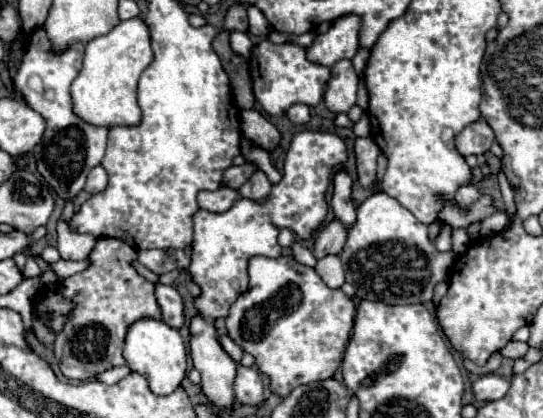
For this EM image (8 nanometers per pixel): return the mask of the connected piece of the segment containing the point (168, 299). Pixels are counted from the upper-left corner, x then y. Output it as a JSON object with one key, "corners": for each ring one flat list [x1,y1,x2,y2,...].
{"corners":[[156,283,156,301,162,309,162,321,174,329,180,329,184,323,184,305,178,291,170,285]]}

